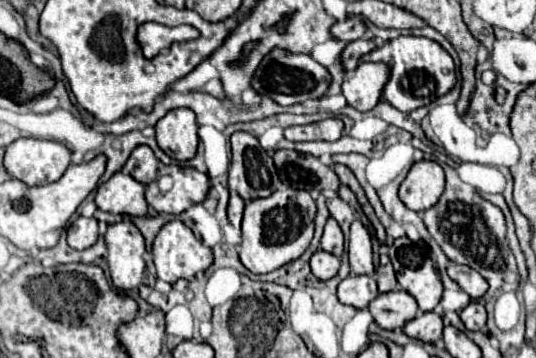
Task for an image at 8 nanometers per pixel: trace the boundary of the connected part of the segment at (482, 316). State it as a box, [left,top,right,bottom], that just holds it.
[460,301,486,331]

